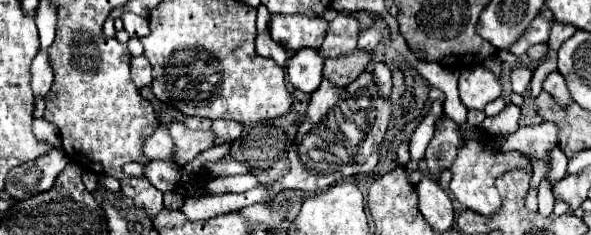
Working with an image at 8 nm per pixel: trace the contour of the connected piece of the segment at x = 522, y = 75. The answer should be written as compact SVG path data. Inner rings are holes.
M514 68L512 70L512 90L516 94L524 94L530 86L530 78L532 78L532 72L528 68Z

